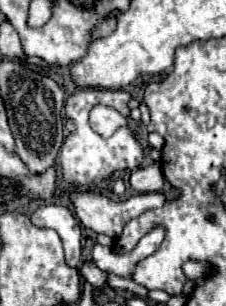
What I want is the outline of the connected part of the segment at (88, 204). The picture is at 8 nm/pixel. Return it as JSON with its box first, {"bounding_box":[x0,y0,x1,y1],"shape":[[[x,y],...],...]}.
{"bounding_box":[72,191,166,239],"shape":[[[88,191],[88,193],[74,193],[72,201],[76,207],[76,215],[86,229],[118,239],[122,235],[124,225],[130,219],[142,215],[148,209],[160,207],[166,199],[162,193],[144,193],[114,203],[104,195]]]}

